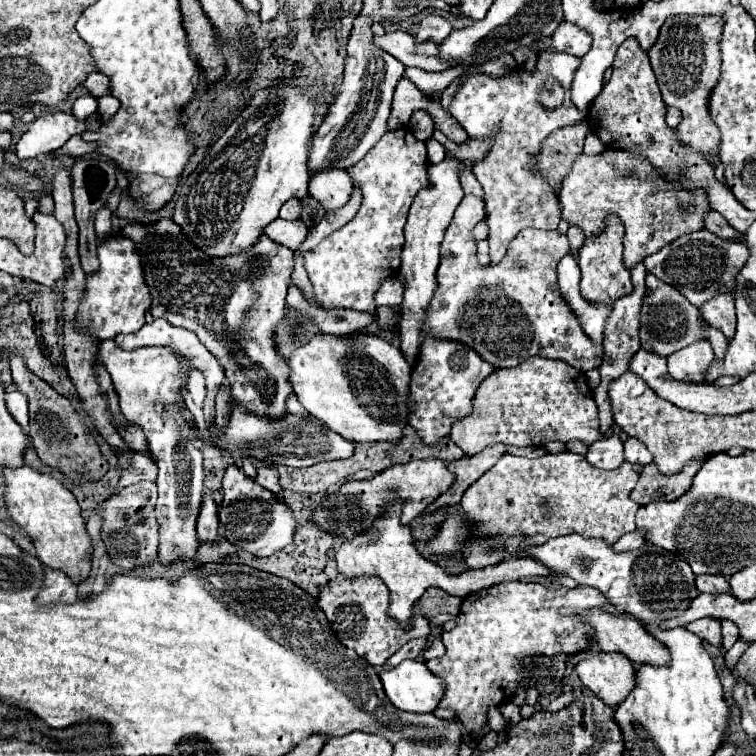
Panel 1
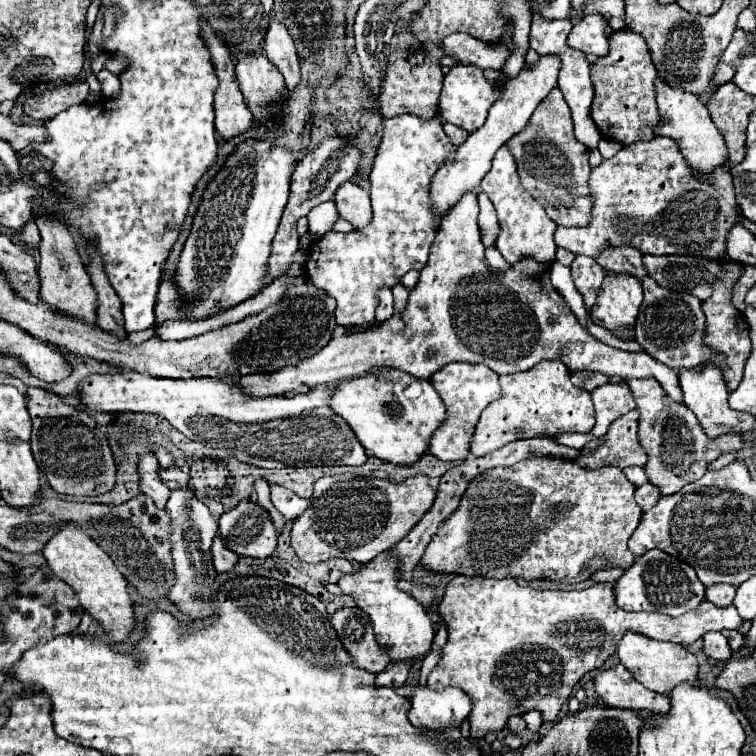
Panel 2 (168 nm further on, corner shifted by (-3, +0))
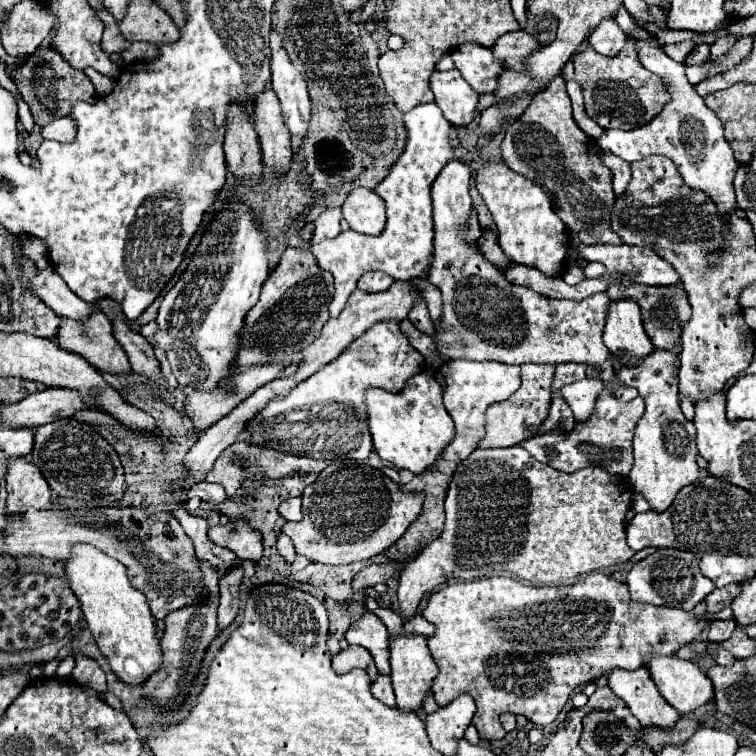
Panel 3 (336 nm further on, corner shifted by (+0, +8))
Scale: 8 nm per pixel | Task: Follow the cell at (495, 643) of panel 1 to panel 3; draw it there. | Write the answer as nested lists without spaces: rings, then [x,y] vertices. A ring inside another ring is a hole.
[[[589,574],[587,578],[581,578],[581,580],[573,582],[573,584],[561,584],[561,586],[527,586],[527,584],[521,584],[519,580],[513,580],[513,578],[497,578],[497,576],[495,578],[467,580],[467,582],[453,582],[447,588],[431,594],[429,604],[423,610],[423,614],[421,614],[427,622],[431,622],[435,626],[435,634],[431,638],[427,638],[429,652],[431,652],[431,656],[435,658],[435,662],[439,666],[439,676],[433,682],[433,696],[435,696],[435,702],[439,706],[443,706],[443,704],[449,704],[451,700],[455,700],[455,696],[459,696],[459,694],[471,694],[471,698],[477,704],[477,714],[473,718],[473,726],[477,728],[481,740],[501,740],[499,716],[503,712],[523,714],[523,716],[527,716],[527,720],[531,724],[535,724],[535,726],[541,728],[541,726],[551,724],[557,718],[557,714],[563,710],[565,702],[573,694],[573,688],[583,686],[587,682],[595,682],[603,674],[611,672],[611,668],[623,668],[623,670],[641,668],[641,666],[647,664],[647,660],[651,660],[655,656],[661,656],[661,654],[663,656],[671,656],[673,652],[677,652],[677,648],[693,642],[705,630],[705,626],[709,624],[707,620],[701,618],[701,614],[703,614],[703,606],[701,608],[697,606],[695,610],[685,612],[681,608],[665,608],[665,606],[631,602],[627,584],[621,584],[621,582],[617,582],[617,580],[613,580],[611,576],[605,576],[605,574]]]

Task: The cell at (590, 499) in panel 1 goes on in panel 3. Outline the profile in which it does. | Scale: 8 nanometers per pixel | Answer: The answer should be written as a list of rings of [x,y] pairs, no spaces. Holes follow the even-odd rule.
[[[521,446],[481,450],[477,448],[467,460],[459,462],[445,500],[445,528],[399,576],[399,610],[407,622],[417,616],[417,606],[425,592],[447,582],[449,578],[473,580],[487,578],[493,572],[513,572],[517,578],[531,584],[567,584],[577,576],[589,574],[599,568],[629,562],[635,554],[625,540],[625,514],[631,508],[631,484],[625,478],[607,476],[603,468],[583,468],[573,474],[559,472],[535,460]]]

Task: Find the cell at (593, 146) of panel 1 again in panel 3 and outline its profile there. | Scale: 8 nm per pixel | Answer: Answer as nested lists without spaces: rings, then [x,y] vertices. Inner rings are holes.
[[[601,152],[601,160],[613,172],[613,188],[615,188],[615,194],[617,196],[623,196],[623,190],[627,190],[627,184],[631,180],[629,164],[625,160],[613,156],[611,152]]]

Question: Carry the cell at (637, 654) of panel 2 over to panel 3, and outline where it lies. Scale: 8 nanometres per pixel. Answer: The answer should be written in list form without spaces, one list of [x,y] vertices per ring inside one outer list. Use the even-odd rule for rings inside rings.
[[[657,656],[647,664],[661,696],[679,712],[691,714],[713,700],[713,682],[691,662],[673,656]]]

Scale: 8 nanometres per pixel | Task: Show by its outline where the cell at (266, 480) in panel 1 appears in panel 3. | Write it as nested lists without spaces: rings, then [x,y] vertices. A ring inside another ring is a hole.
[[[289,498],[285,502],[281,502],[279,506],[279,514],[285,518],[285,520],[303,520],[303,514],[301,514],[301,498]]]

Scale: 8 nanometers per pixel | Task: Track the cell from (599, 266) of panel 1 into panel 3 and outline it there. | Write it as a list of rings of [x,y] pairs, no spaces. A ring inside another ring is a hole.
[[[633,300],[609,304],[603,342],[613,352],[613,356],[619,356],[623,366],[641,364],[641,360],[649,356],[651,350],[655,350],[643,330],[639,304]]]

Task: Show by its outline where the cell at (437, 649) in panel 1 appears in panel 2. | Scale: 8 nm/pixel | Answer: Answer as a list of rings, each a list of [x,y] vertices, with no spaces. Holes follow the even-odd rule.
[[[432,650],[424,662],[422,662],[422,668],[420,668],[420,684],[426,684],[426,678],[428,678],[428,672],[438,664],[440,660],[440,650]]]

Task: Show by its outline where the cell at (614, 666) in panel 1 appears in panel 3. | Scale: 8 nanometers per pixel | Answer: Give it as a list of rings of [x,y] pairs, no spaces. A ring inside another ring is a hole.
[[[615,668],[609,672],[609,688],[625,700],[631,714],[641,722],[641,726],[657,726],[671,728],[675,720],[679,720],[679,712],[665,702],[659,694],[655,682],[647,668],[639,668],[635,672],[627,672]]]

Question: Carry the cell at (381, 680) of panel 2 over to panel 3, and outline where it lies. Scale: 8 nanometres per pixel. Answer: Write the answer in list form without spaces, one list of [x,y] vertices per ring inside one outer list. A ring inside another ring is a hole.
[[[379,676],[373,684],[371,684],[371,694],[381,700],[383,704],[387,706],[395,706],[395,694],[393,694],[393,688],[391,688],[391,678],[389,676]]]

